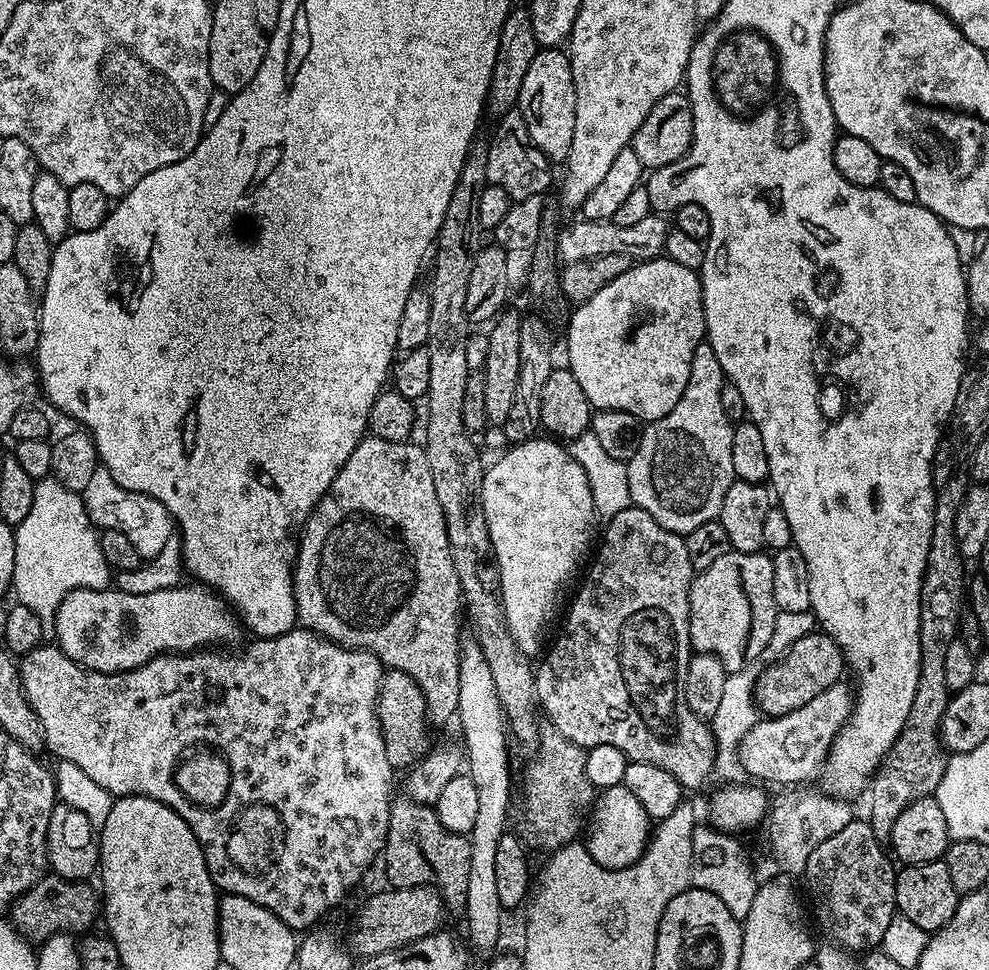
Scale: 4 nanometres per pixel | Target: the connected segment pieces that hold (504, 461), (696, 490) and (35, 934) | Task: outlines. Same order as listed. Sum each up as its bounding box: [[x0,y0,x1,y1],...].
[[480,438,598,658],[626,342,734,534],[10,874,102,942]]

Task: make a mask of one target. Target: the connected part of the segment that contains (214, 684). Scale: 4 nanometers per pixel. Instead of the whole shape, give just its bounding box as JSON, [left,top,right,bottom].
[18,626,394,930]

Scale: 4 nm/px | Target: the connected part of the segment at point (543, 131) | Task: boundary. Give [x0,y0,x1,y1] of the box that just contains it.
[518,48,574,162]

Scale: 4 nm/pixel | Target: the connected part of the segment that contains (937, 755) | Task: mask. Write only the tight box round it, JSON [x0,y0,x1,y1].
[866,474,970,841]

